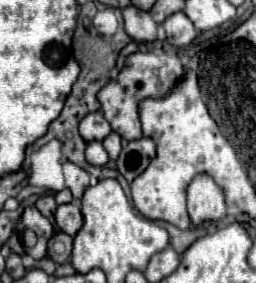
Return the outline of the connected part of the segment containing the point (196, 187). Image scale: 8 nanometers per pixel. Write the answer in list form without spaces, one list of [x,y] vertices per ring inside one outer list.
[[[198,174],[188,186],[188,214],[192,224],[226,216],[224,190],[208,174]]]

